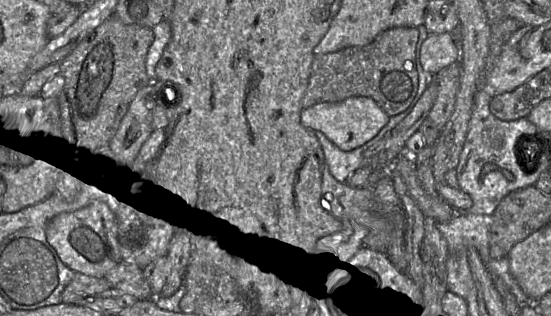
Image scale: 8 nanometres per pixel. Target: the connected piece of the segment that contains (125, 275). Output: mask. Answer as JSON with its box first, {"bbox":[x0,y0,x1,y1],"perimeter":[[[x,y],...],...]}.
{"bbox":[105,261,152,299],"perimeter":[[[120,261],[107,272],[105,279],[111,288],[118,289],[137,299],[151,298],[152,291],[143,275],[143,268],[128,262]]]}

